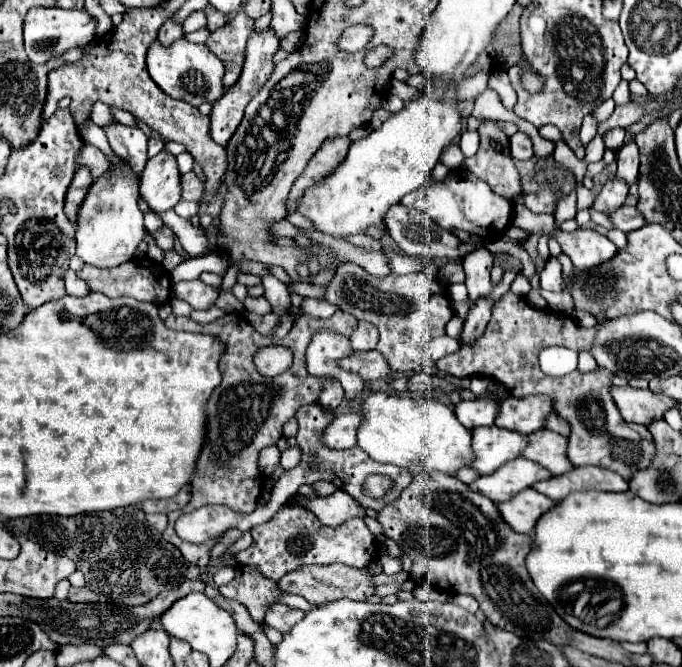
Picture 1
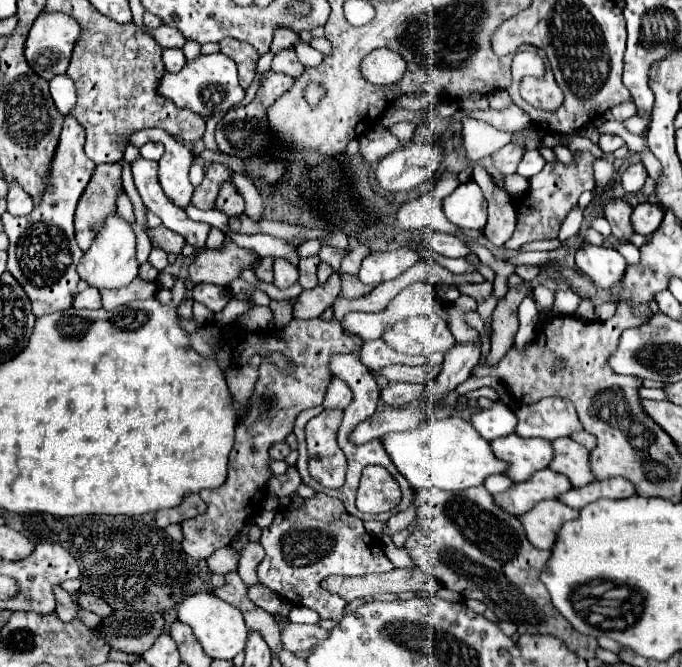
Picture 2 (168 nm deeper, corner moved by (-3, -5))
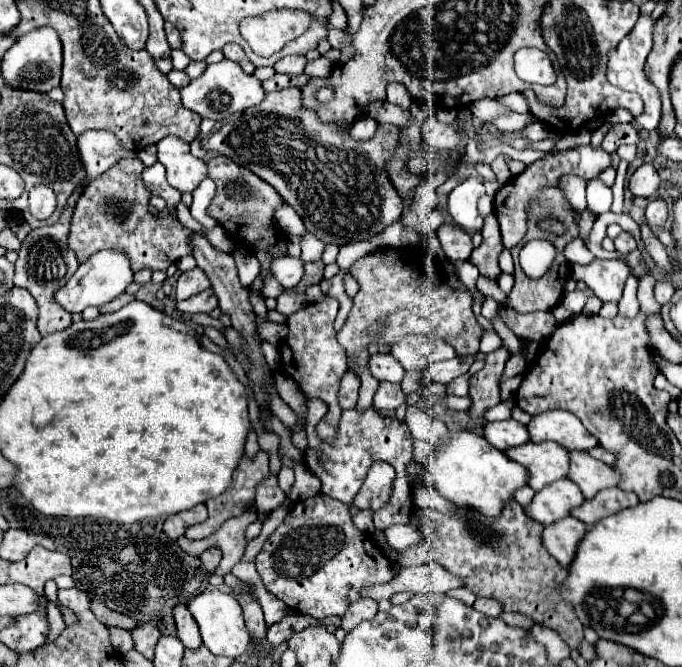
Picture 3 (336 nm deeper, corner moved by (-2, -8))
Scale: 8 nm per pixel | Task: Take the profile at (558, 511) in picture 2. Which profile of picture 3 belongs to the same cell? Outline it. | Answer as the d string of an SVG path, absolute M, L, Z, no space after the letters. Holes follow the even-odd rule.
M566 517L550 527L544 527L544 545L564 569L570 569L570 563L576 557L578 543L582 541L586 529L588 527L574 517Z

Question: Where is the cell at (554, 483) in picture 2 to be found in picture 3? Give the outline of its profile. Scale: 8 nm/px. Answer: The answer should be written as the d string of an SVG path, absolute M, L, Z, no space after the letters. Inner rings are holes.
M570 479L554 481L538 491L530 505L524 507L526 515L542 525L552 525L570 515L570 509L584 503L584 495Z

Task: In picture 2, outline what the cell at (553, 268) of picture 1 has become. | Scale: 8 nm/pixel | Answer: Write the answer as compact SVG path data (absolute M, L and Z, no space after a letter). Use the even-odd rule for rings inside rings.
M569 288L557 290L555 292L555 304L553 304L553 316L573 316L579 302L581 302L581 298L577 292L573 292Z

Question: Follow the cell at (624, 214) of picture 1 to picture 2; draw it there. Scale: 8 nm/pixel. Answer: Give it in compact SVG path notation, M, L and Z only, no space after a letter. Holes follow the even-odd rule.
M647 202L639 204L639 206L633 210L633 214L631 214L633 230L635 230L637 234L643 234L643 236L653 234L653 232L659 228L661 220L663 220L663 210L659 210L659 206L647 204Z

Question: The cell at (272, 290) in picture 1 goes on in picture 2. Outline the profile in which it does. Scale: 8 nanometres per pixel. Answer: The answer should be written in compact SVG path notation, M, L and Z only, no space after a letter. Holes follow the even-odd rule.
M277 258L277 260L275 260L273 270L275 270L275 280L273 280L273 284L275 284L277 288L289 288L289 286L295 284L297 278L299 278L297 266L293 266L291 262L287 262L287 260L283 260L283 258Z

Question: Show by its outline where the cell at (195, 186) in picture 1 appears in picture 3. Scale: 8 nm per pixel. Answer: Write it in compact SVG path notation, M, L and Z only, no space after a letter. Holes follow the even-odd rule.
M218 155L208 161L208 177L216 183L218 191L208 207L208 215L214 217L228 235L234 237L236 243L242 245L256 245L256 257L262 265L260 275L252 281L250 291L256 295L262 295L264 279L270 275L270 263L278 257L286 255L286 237L280 237L280 229L274 223L274 211L284 205L284 199L276 193L272 185L262 181L258 175L250 173L250 169L234 163L232 159ZM256 213L258 213L258 227L256 227Z

